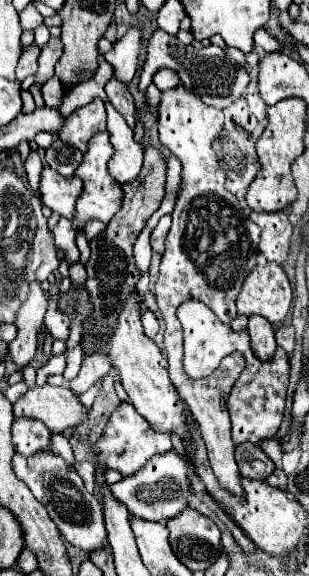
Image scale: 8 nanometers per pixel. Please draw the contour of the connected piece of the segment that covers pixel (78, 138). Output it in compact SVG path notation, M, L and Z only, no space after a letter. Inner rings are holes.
M96 98L88 106L82 106L74 114L68 116L66 130L62 130L62 134L58 134L58 138L74 144L82 152L86 152L88 140L96 132L102 132L102 130L106 130L106 110L104 110L104 102L100 98Z

